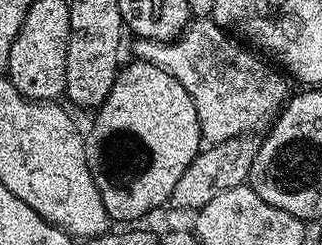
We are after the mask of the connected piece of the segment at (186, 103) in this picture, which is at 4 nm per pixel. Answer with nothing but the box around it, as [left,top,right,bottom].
[85,59,203,223]

